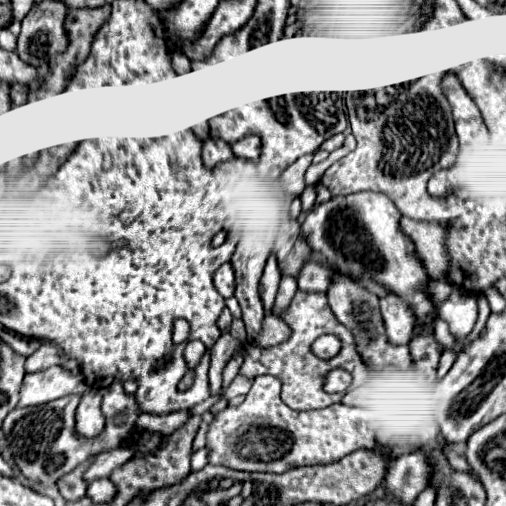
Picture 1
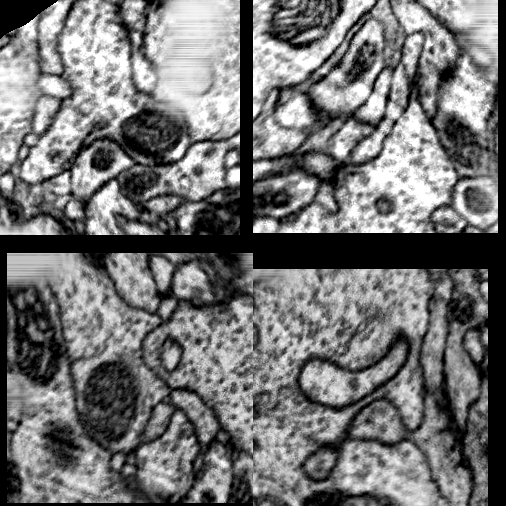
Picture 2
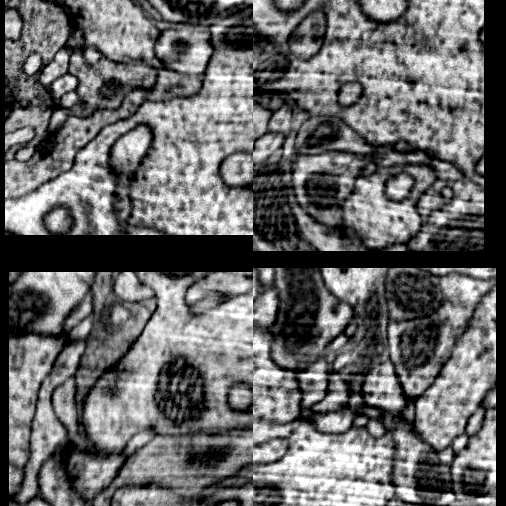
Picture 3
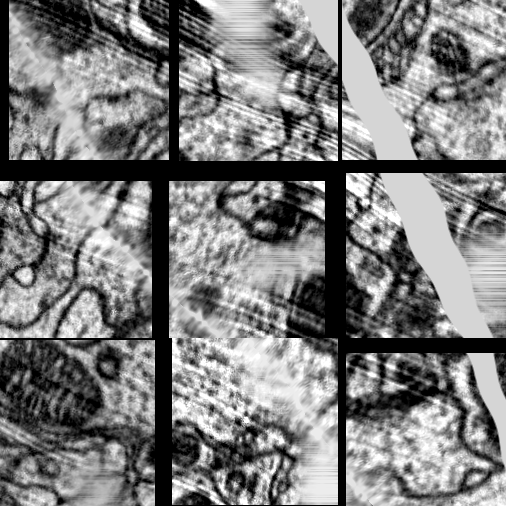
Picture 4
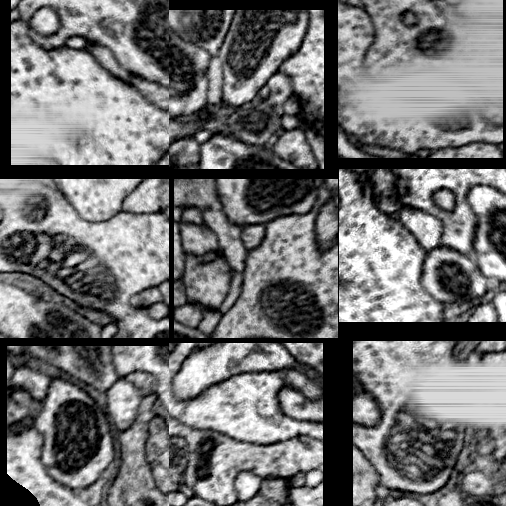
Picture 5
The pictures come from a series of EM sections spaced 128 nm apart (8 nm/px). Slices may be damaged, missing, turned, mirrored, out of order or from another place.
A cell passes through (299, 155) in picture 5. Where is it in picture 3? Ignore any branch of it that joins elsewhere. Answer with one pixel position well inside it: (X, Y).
(315, 380)

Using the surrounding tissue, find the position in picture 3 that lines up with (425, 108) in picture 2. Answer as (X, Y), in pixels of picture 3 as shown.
(51, 327)

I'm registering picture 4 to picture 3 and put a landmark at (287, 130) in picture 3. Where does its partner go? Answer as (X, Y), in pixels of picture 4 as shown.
(127, 469)

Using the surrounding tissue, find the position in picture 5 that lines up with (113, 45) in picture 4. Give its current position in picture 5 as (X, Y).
(119, 494)

